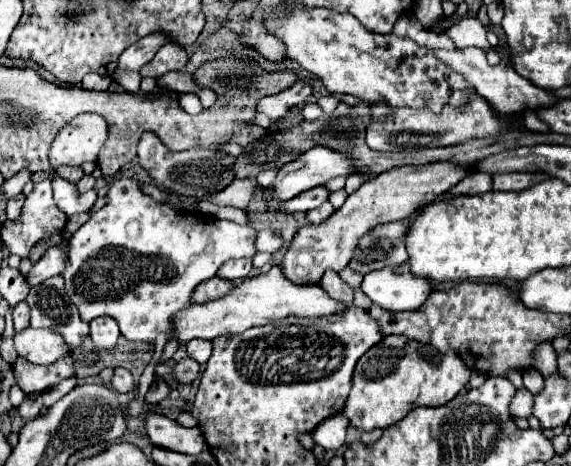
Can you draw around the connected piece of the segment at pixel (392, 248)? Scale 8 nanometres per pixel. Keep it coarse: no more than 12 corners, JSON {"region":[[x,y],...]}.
{"region":[[411,221],[373,227],[349,263],[367,275],[407,261]]}

